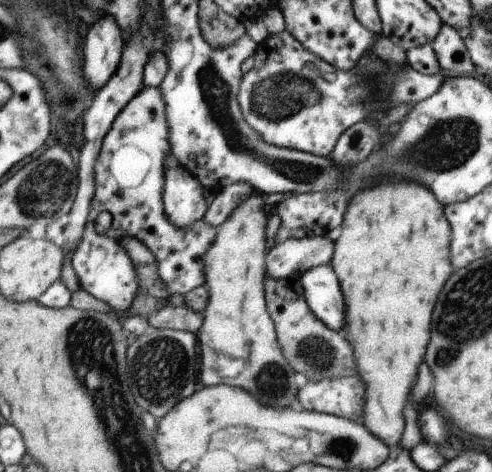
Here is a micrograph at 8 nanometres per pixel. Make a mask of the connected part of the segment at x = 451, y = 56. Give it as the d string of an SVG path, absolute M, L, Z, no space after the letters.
M441 23L439 34L430 43L441 72L453 77L469 76L474 64L456 29Z

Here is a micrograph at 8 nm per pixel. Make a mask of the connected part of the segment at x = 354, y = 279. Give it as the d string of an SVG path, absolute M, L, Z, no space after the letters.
M381 182L373 188L369 188L369 192L357 192L357 196L349 202L347 212L343 216L341 234L335 240L337 252L332 251L332 258L329 262L332 269L337 268L337 276L341 276L341 292L345 292L345 328L343 328L343 332L345 332L345 340L349 340L349 344L353 344L353 352L357 352L357 376L365 384L364 415L360 419L364 427L373 436L388 445L390 451L400 443L401 435L404 434L404 426L407 424L404 420L405 402L407 402L411 386L417 378L417 366L423 360L425 346L427 346L427 340L429 340L429 316L431 316L431 308L433 308L433 302L435 302L435 294L441 290L441 286L445 284L445 280L451 274L449 250L447 250L447 246L449 246L449 224L447 224L448 219L443 218L441 210L444 210L444 206L441 208L440 201L437 202L427 188L423 188L419 184L411 184L411 182L409 184L407 182Z

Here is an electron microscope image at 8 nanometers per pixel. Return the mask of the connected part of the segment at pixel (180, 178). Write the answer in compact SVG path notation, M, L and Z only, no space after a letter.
M175 157L165 158L165 180L163 180L163 207L165 216L175 228L187 228L197 222L207 204L201 194L199 182L183 170Z

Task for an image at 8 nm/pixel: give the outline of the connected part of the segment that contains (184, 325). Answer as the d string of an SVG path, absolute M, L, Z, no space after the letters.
M170 305L159 308L146 318L149 328L198 332L204 323L204 312L195 312L187 306Z

